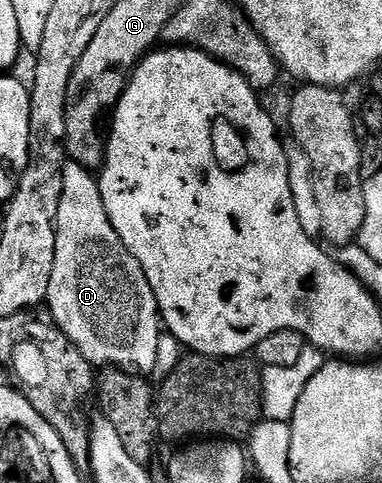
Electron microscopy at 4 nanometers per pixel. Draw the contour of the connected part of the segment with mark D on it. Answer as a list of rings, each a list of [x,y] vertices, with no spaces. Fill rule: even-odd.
[[[74,161],[64,163],[62,180],[62,200],[56,221],[56,251],[54,252],[54,272],[50,272],[50,288],[46,307],[52,315],[51,321],[72,342],[78,352],[93,368],[115,368],[129,376],[148,376],[160,358],[160,334],[162,319],[158,300],[132,253],[124,247],[118,232],[106,216],[102,204],[100,183],[91,171]]]

